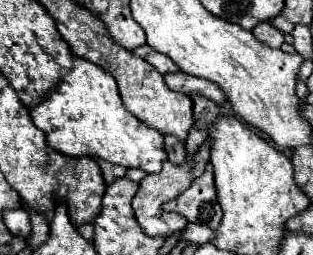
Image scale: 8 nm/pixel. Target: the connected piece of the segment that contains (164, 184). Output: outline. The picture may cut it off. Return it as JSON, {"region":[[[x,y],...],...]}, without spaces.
{"region":[[[201,155],[195,157],[195,163],[191,163],[191,165],[189,163],[173,165],[173,163],[166,160],[163,162],[163,169],[157,175],[147,175],[141,181],[141,187],[139,187],[139,191],[137,191],[135,199],[133,199],[133,209],[135,209],[135,217],[137,217],[139,225],[141,225],[141,229],[149,237],[169,237],[183,230],[188,224],[188,221],[183,216],[173,212],[165,212],[161,209],[161,205],[171,201],[173,197],[177,197],[181,191],[185,191],[193,183],[193,179],[197,179],[205,171],[207,163],[203,163],[203,161],[197,163],[197,159],[201,159]]]}

